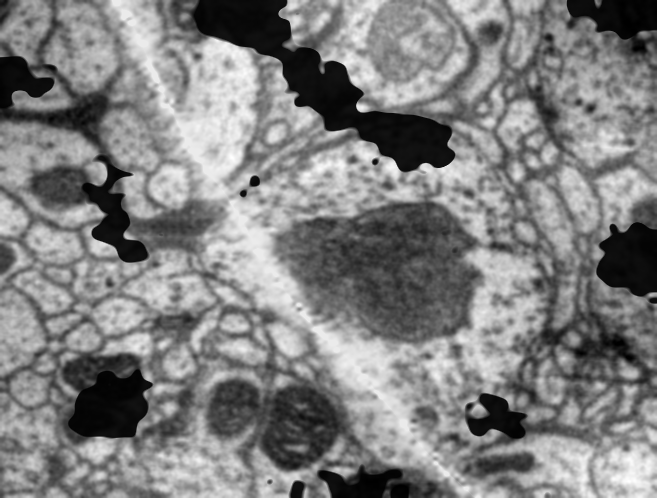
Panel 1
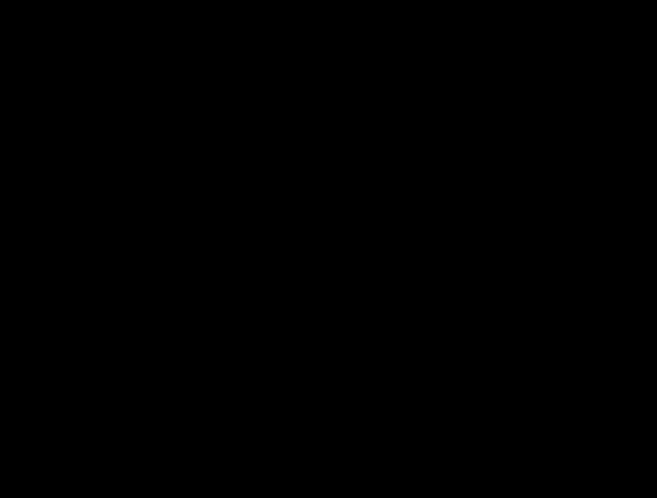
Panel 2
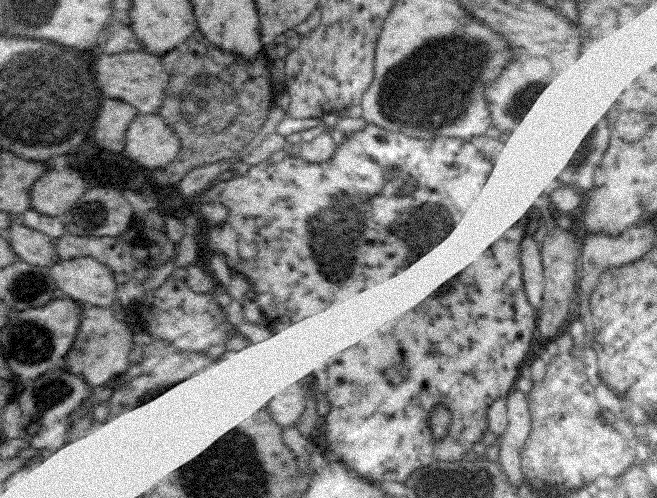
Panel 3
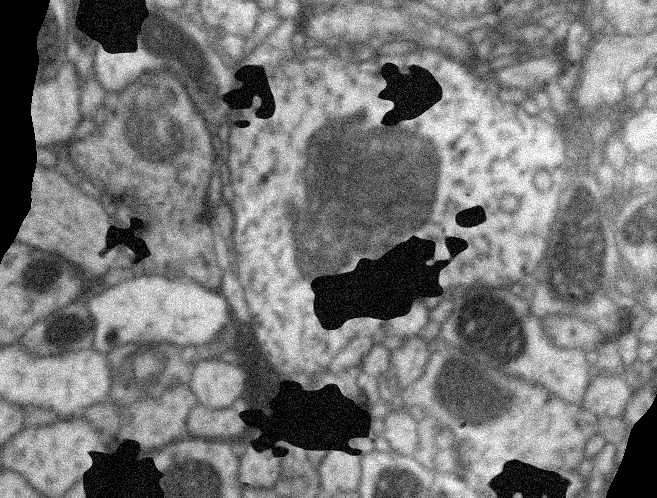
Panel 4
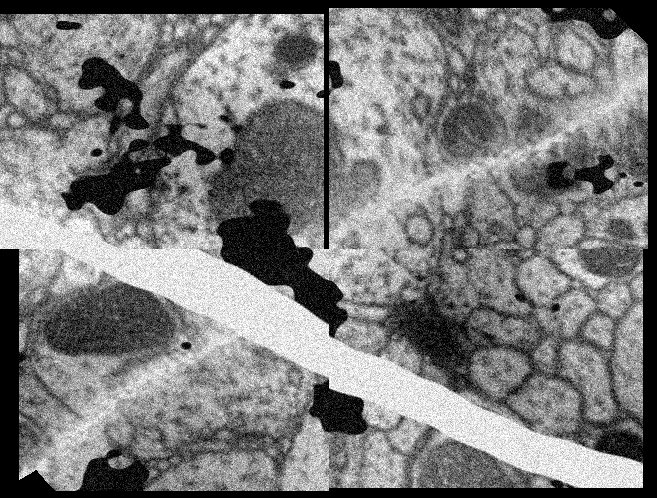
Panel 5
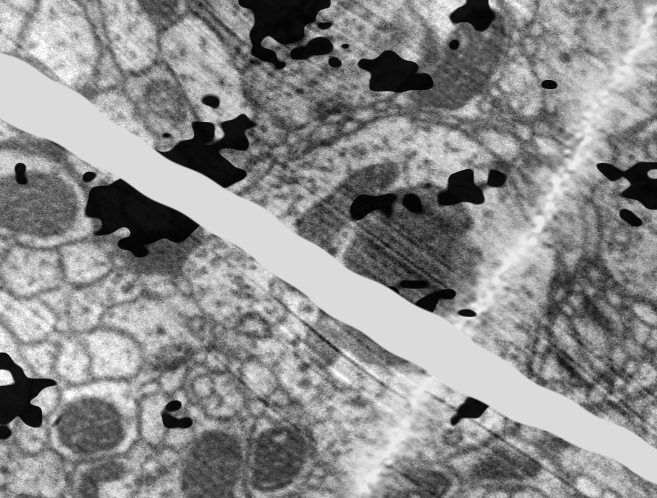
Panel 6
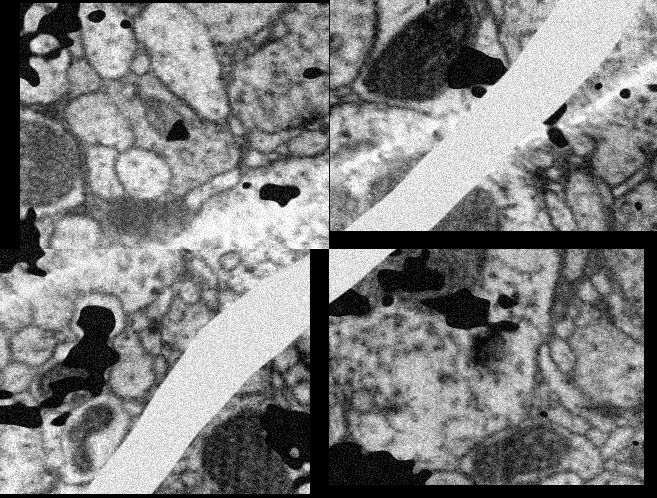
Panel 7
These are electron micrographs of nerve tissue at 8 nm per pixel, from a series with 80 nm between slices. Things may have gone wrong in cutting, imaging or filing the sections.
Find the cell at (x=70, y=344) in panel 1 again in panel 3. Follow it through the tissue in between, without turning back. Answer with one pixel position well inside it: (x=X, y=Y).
(x=32, y=248)

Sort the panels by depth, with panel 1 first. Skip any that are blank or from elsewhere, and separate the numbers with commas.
1, 4, 6, 5, 7, 3

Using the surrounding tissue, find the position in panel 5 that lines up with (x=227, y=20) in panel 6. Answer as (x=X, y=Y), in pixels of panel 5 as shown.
(x=266, y=484)

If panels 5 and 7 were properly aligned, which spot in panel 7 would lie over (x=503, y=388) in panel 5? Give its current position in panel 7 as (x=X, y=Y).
(x=63, y=229)

